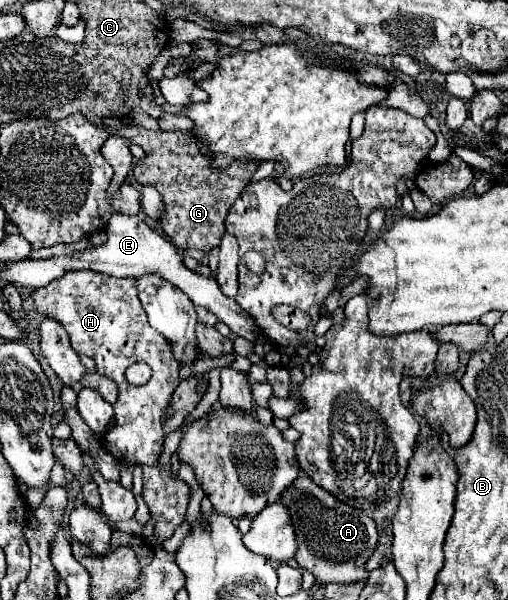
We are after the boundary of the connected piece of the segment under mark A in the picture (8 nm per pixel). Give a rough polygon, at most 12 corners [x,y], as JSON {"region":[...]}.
{"region":[[305,471],[281,495],[295,561],[321,583],[367,579],[379,533]]}

